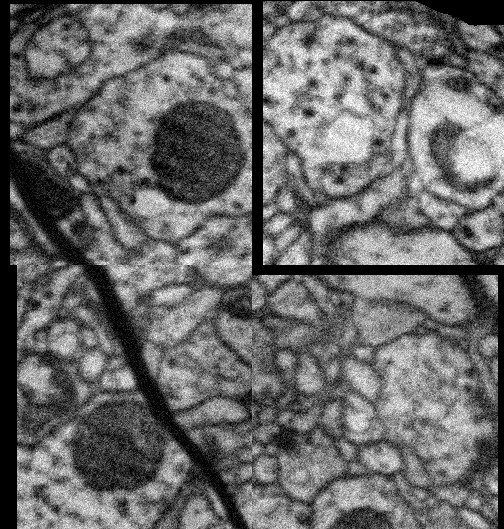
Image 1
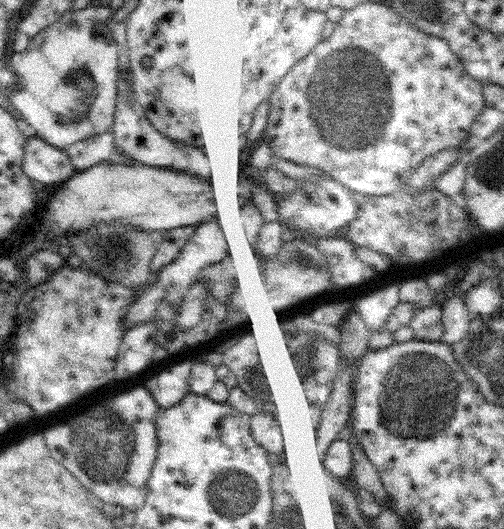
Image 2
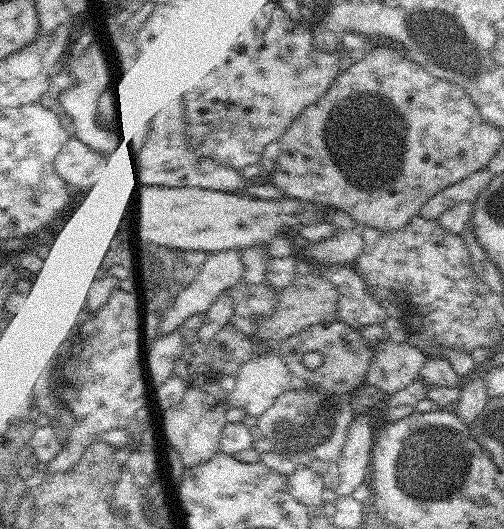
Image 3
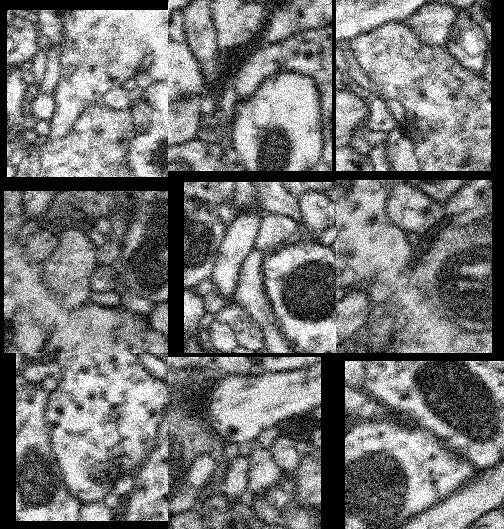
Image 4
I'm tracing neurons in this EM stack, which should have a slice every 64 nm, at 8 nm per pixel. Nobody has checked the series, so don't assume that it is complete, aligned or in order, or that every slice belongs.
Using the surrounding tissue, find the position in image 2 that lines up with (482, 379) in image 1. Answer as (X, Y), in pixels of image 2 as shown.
(11, 308)

